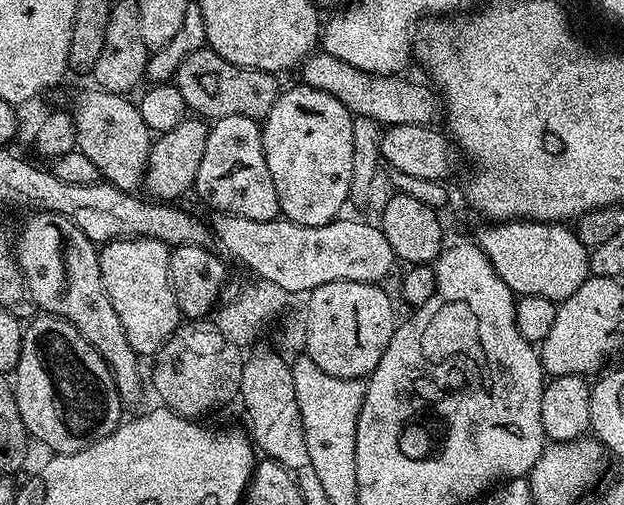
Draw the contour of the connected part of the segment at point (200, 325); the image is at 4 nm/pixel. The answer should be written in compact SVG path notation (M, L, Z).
M203 321L181 323L154 358L156 362L152 380L154 388L161 398L159 401L172 412L188 419L199 419L200 415L228 403L232 398L234 400L240 391L245 361L243 349L230 341L226 341L216 327L207 324L209 323Z

